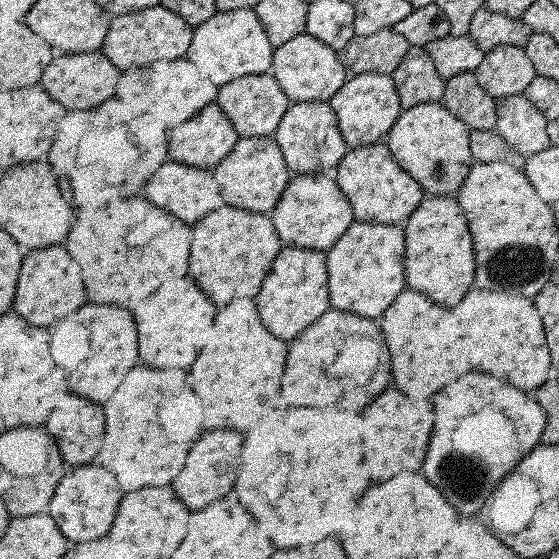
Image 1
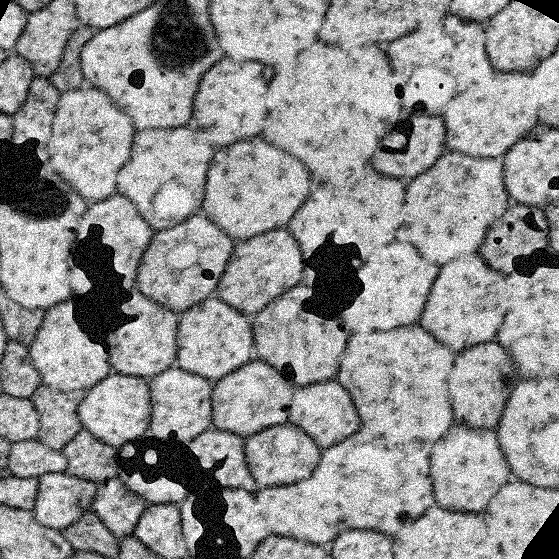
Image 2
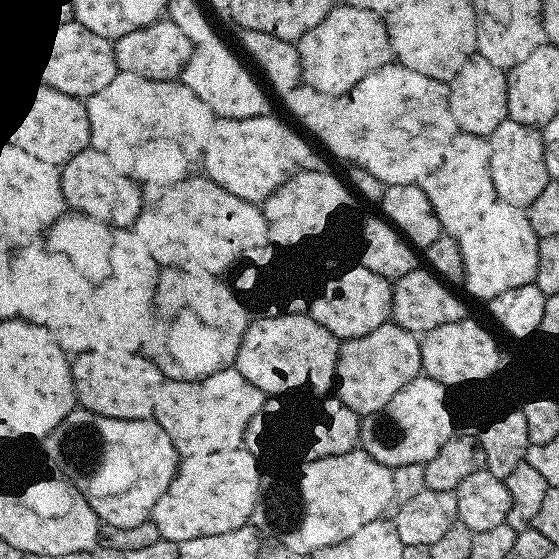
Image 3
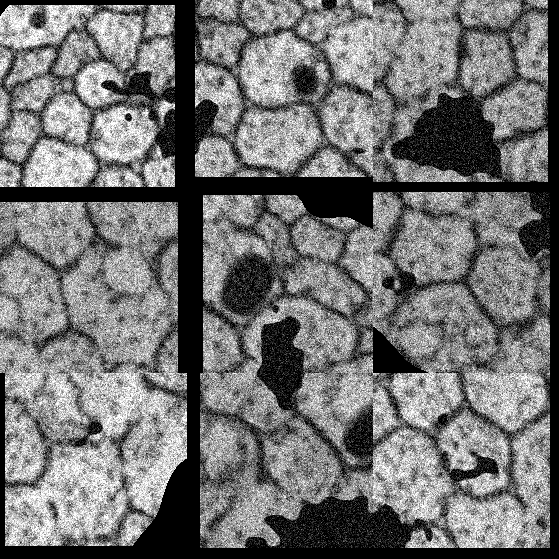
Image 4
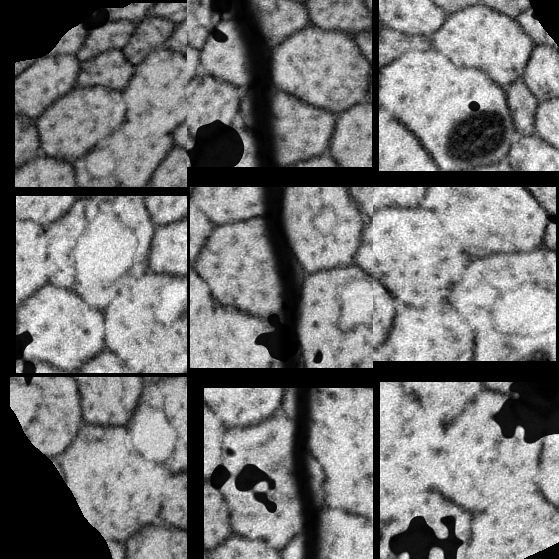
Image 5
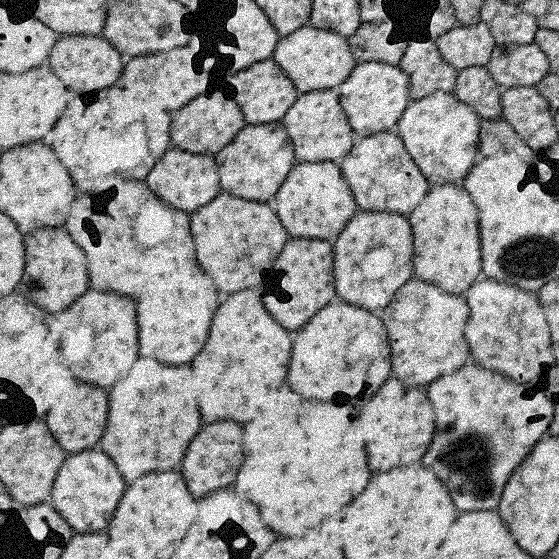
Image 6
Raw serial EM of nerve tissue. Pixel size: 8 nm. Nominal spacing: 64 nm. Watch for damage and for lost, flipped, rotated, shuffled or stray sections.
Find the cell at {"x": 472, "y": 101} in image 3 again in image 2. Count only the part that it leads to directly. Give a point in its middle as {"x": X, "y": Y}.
{"x": 365, "y": 557}

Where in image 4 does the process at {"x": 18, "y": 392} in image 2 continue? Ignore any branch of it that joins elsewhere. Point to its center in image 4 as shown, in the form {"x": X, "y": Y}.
{"x": 261, "y": 14}

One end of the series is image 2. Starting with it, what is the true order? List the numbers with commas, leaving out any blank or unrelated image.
2, 6, 5, 1, 4, 3

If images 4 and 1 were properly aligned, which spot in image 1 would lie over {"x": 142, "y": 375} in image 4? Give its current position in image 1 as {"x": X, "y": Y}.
{"x": 341, "y": 527}

